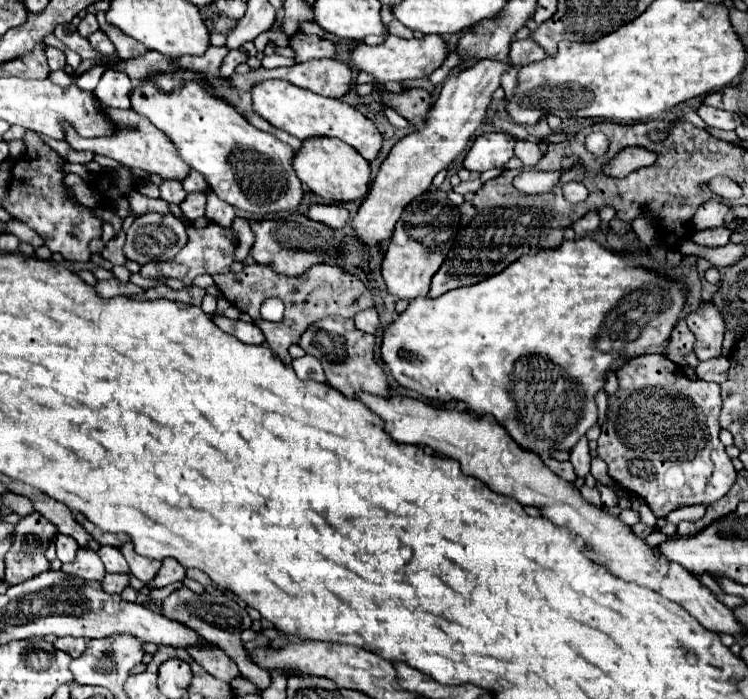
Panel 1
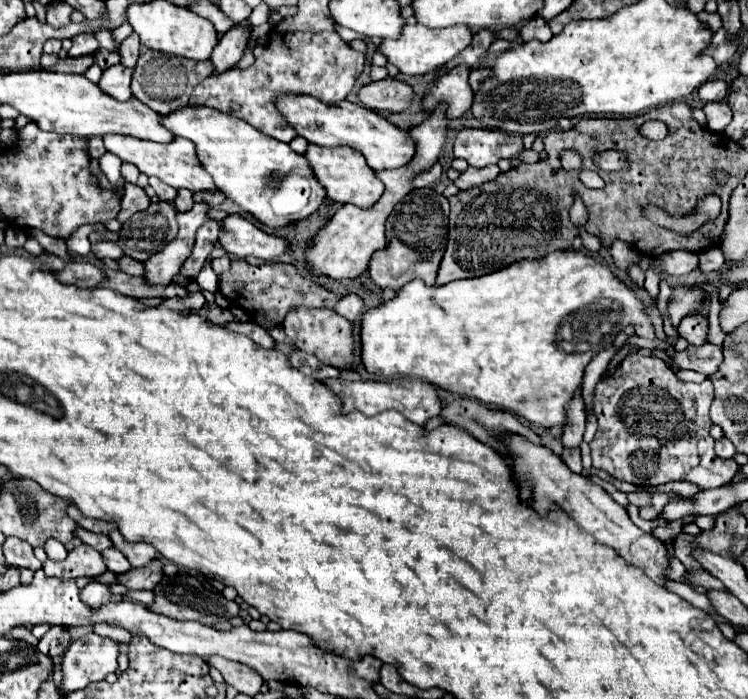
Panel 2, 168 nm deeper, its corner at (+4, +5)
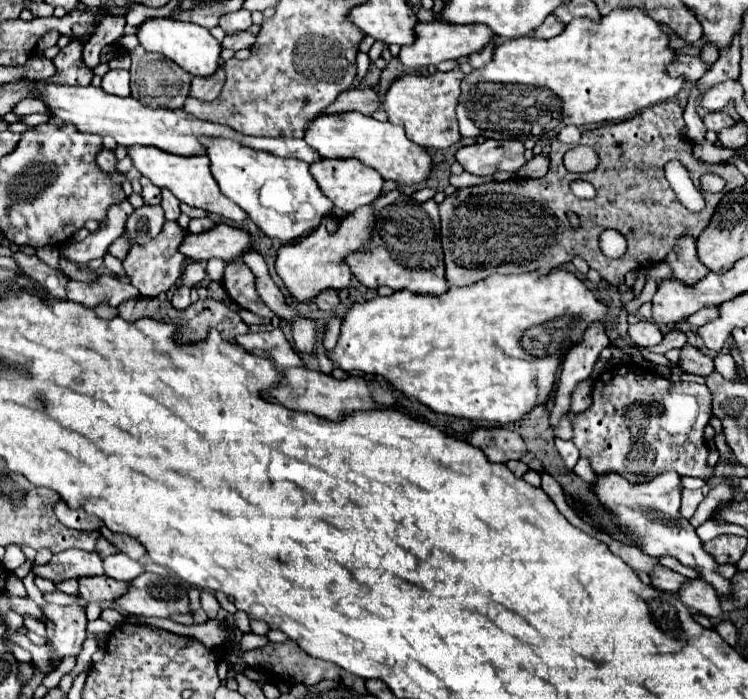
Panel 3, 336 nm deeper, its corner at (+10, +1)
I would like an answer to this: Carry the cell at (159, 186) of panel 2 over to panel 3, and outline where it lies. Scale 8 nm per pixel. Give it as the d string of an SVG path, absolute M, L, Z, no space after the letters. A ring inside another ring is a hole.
M140 178L140 184L142 184L142 198L144 198L144 204L158 204L160 202L160 188L158 186L152 186L152 182L148 182L148 178Z

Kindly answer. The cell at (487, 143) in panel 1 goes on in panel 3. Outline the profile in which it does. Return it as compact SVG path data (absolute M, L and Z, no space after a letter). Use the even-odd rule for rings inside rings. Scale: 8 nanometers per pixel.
M486 140L484 144L462 146L456 152L462 168L476 176L494 172L516 172L524 164L524 144L520 140Z

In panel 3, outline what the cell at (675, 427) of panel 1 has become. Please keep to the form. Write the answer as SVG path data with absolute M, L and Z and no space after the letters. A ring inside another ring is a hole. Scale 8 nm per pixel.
M614 366L602 372L592 390L592 406L578 414L572 422L574 438L572 442L580 450L582 458L588 458L592 470L596 474L604 474L606 470L616 470L620 476L630 482L648 482L658 472L676 470L682 476L704 478L706 482L712 478L714 468L706 464L708 444L704 440L704 428L710 420L710 392L702 384L692 382L670 382L656 374L654 370L642 366ZM664 400L672 400L670 410L666 412ZM696 404L690 418L690 406ZM688 406L688 416L682 410ZM672 410L676 414L672 414ZM662 418L686 418L686 424L680 432L666 428Z

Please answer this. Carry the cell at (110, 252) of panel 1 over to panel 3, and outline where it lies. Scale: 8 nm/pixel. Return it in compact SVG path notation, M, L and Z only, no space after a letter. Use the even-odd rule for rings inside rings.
M104 254L104 266L106 266L106 270L110 270L114 276L126 276L122 262L120 262L118 258L110 256L110 254Z

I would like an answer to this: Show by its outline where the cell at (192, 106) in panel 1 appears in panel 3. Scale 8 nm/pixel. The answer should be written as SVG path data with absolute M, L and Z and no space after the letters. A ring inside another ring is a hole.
M204 138L204 146L208 150L212 174L220 190L242 210L246 210L250 220L266 236L290 242L316 230L324 218L328 218L328 224L332 224L328 226L328 232L338 230L334 204L322 194L306 162L252 150L226 138Z

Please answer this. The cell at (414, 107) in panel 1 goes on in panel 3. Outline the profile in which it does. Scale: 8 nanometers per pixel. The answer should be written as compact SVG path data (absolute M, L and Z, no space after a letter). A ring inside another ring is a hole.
M370 86L360 88L348 88L344 90L328 110L322 114L342 114L342 112L360 112L364 116L370 116L376 108L380 108L380 96Z

